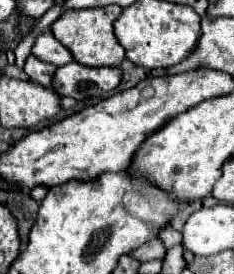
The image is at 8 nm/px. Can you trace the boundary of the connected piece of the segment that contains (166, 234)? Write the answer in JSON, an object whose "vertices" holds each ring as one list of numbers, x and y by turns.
{"vertices":[[164,227,164,229,158,233,158,237,164,241,166,249,172,249,174,245,182,245,182,233,176,231,176,229,172,229,172,227]]}

